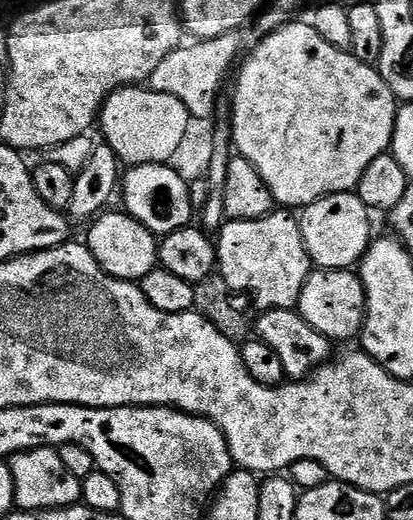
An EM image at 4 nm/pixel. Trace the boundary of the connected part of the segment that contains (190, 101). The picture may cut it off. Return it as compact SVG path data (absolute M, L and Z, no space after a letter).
M237 30L222 34L213 40L196 40L188 42L192 44L185 43L170 54L166 54L166 58L162 58L158 70L154 70L154 74L150 74L150 78L146 82L147 87L161 97L169 96L170 99L177 100L180 103L177 105L192 115L194 119L213 119L217 115L217 113L215 114L216 99L220 96L220 87L223 86L224 79L227 78L228 71L230 71L230 76L249 47L246 33L247 31Z

